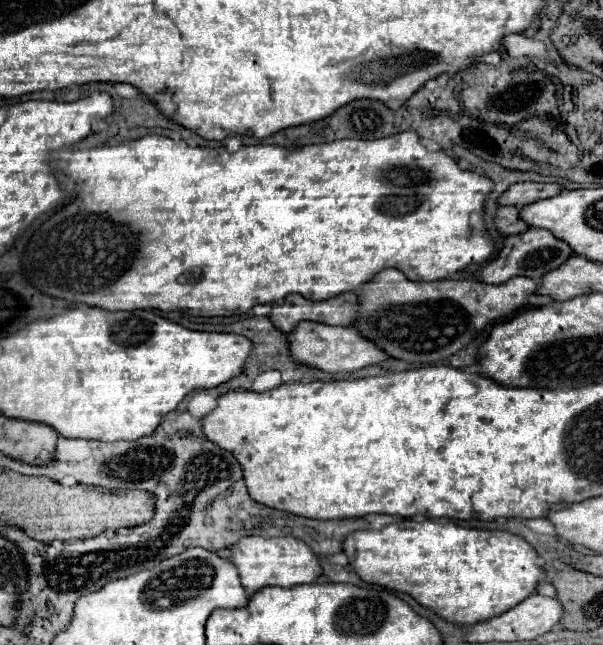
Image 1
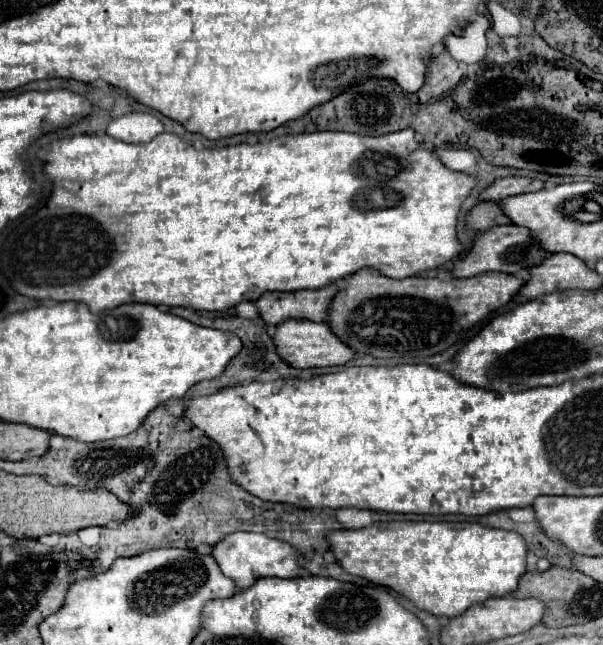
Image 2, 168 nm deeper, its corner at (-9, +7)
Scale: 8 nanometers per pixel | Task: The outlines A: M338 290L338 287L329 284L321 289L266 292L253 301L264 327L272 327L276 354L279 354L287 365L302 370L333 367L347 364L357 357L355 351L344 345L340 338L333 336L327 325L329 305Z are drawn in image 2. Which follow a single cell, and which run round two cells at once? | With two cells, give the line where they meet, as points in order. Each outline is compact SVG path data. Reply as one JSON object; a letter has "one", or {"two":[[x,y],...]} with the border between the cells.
{"A":{"two":[[326,322],[292,318],[282,320],[272,327]]}}

